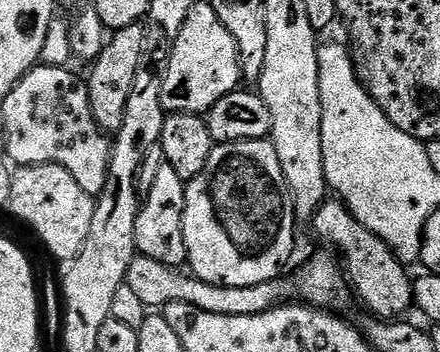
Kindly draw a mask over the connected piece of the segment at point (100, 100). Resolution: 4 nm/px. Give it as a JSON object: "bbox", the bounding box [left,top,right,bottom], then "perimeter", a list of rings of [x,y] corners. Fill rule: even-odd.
{"bbox":[85,24,145,131],"perimeter":[[[142,24],[114,30],[107,44],[103,46],[101,55],[90,66],[91,74],[85,77],[87,105],[91,108],[92,120],[100,130],[117,131],[123,122],[129,91],[133,88],[137,71],[144,64],[143,33],[145,37],[145,29]]]}

